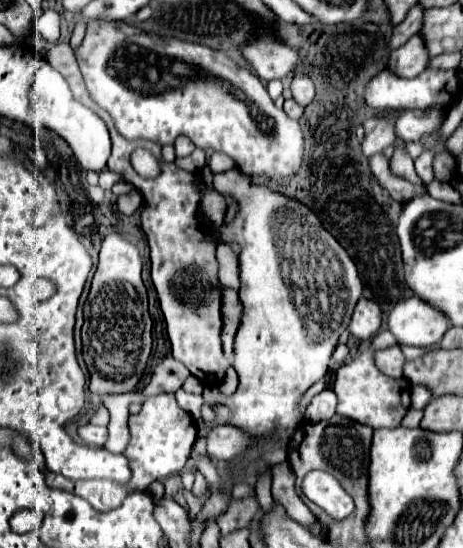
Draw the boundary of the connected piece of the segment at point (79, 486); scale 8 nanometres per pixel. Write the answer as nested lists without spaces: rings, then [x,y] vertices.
[[[49,471],[47,473],[47,485],[55,489],[63,489],[69,493],[75,493],[89,501],[95,509],[99,511],[111,511],[117,507],[119,501],[123,501],[123,495],[127,495],[125,487],[115,485],[115,483],[105,483],[105,481],[69,481],[61,475],[55,475]]]

